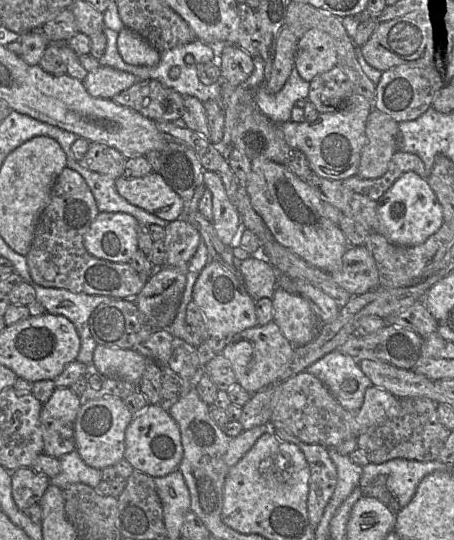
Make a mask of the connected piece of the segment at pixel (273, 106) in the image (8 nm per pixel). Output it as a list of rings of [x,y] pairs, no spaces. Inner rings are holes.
[[[296,67],[277,94],[269,94],[265,87],[257,91],[255,102],[271,121],[284,123],[291,120],[292,109],[300,99],[308,98],[310,82],[303,80]]]

